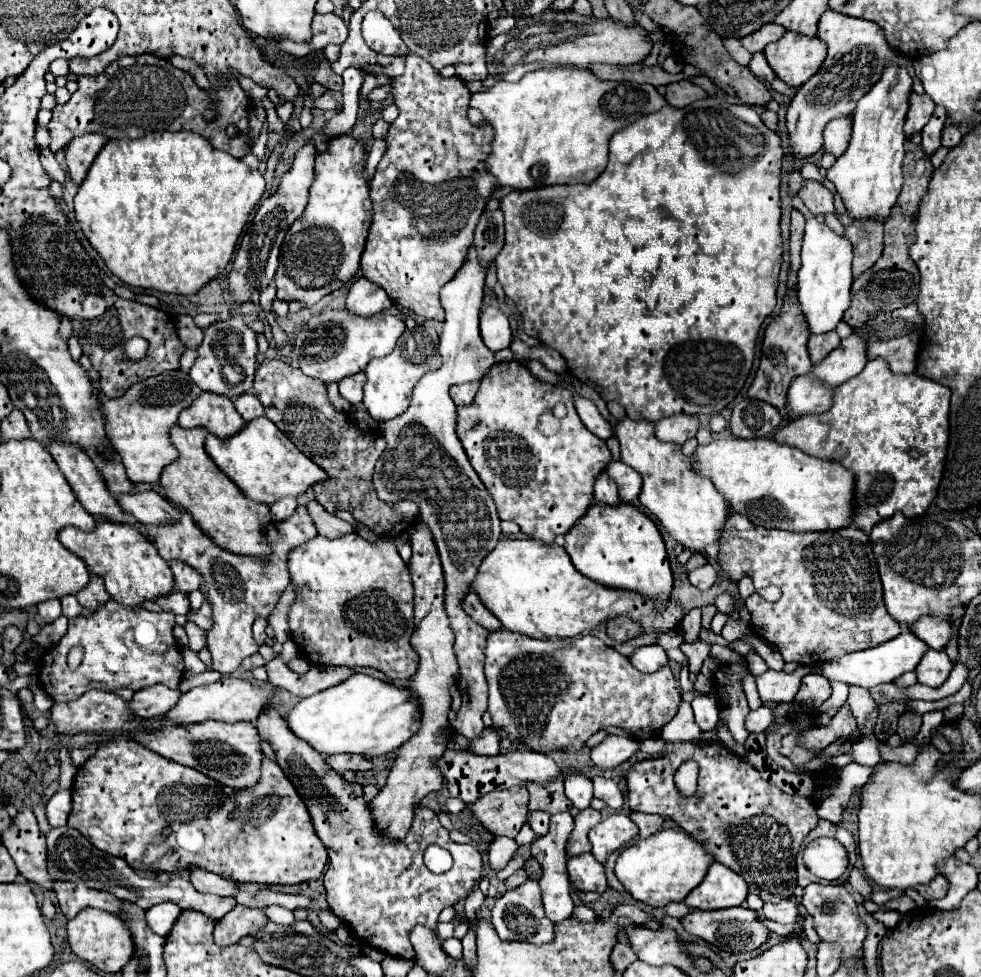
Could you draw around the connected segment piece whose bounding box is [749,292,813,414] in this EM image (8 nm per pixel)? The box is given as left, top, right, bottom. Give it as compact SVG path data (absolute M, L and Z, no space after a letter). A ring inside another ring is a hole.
M789 294L789 298L783 302L781 314L773 318L773 322L765 330L763 348L761 348L761 364L757 370L757 376L749 388L749 398L757 398L763 402L769 402L771 406L779 408L783 414L783 408L787 406L787 388L793 378L807 374L813 366L807 352L807 338L809 330L805 324L805 318L797 304L797 294Z

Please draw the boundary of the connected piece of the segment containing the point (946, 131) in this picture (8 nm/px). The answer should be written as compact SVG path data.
M949 124L943 128L943 146L947 148L953 148L959 144L959 126L955 124Z

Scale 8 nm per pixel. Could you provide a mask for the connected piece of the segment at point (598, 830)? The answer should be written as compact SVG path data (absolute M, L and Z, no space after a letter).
M613 814L589 832L589 840L593 844L591 852L597 858L597 862L605 864L611 852L629 844L635 836L637 836L637 826L631 822L631 818L623 814Z

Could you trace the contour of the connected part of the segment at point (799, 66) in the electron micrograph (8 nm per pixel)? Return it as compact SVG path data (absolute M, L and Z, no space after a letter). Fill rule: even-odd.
M785 32L777 42L767 44L763 50L769 66L787 86L803 86L823 64L827 44L817 36L807 38L797 32Z

